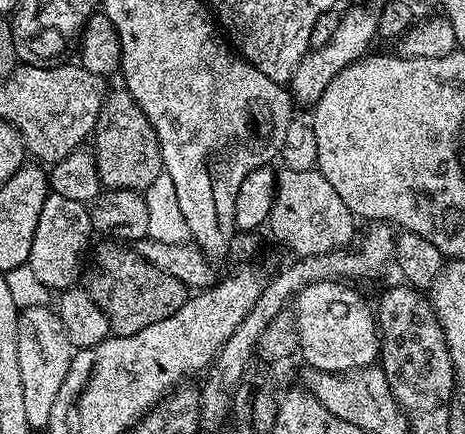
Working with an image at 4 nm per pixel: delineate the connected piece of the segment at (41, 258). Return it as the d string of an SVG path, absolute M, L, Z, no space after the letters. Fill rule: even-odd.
M55 194L47 195L44 210L40 210L40 222L36 222L36 234L32 238L29 264L33 273L50 290L75 287L83 275L84 265L88 260L90 236L92 237L90 208L85 203ZM78 275L80 275L79 280Z

